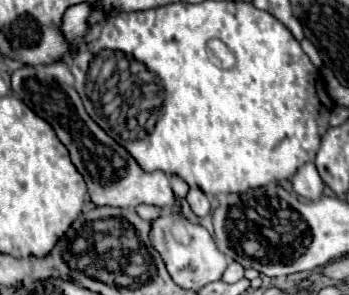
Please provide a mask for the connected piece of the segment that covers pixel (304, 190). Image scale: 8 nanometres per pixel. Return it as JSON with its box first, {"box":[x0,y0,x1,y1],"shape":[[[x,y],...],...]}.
{"box":[293,162,325,200],"shape":[[[307,162],[305,166],[301,166],[293,176],[293,190],[307,200],[319,200],[323,196],[323,188],[325,184],[313,162]]]}

